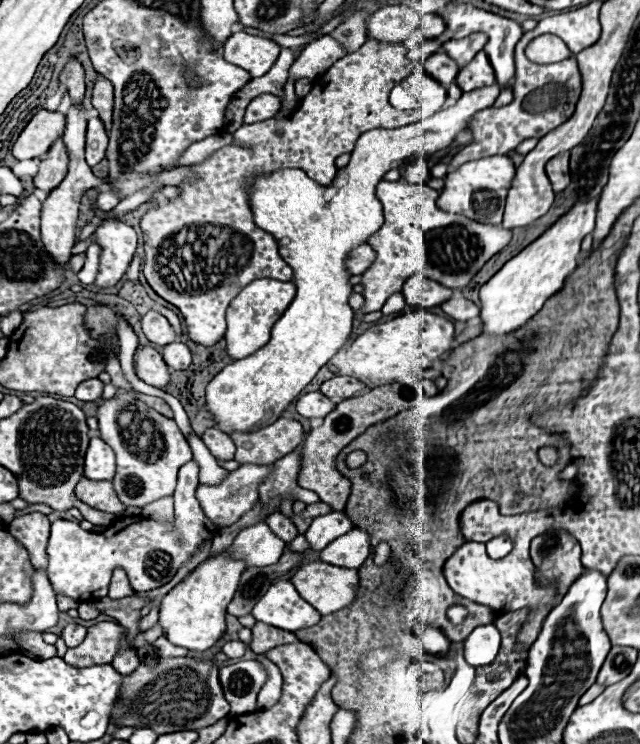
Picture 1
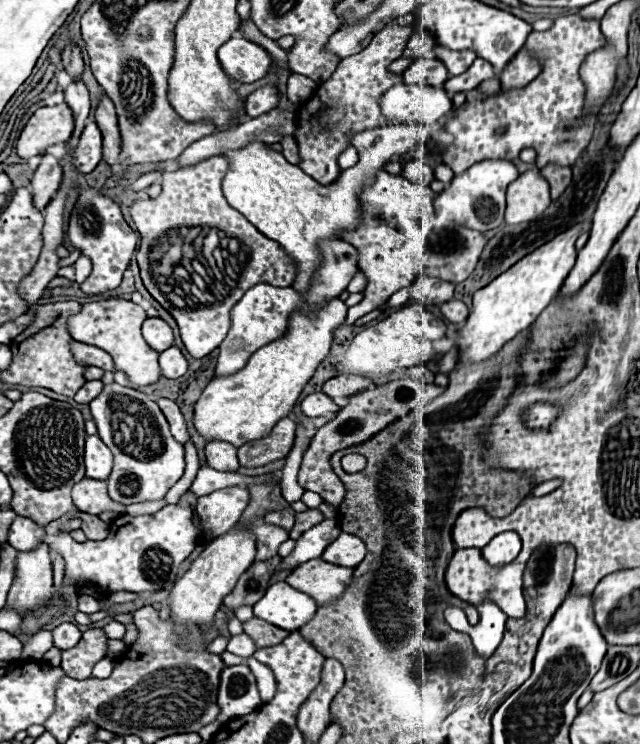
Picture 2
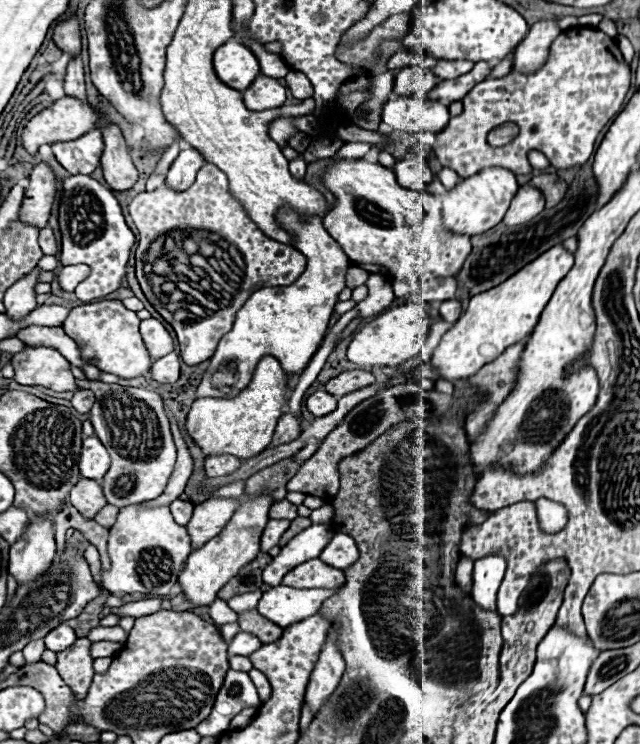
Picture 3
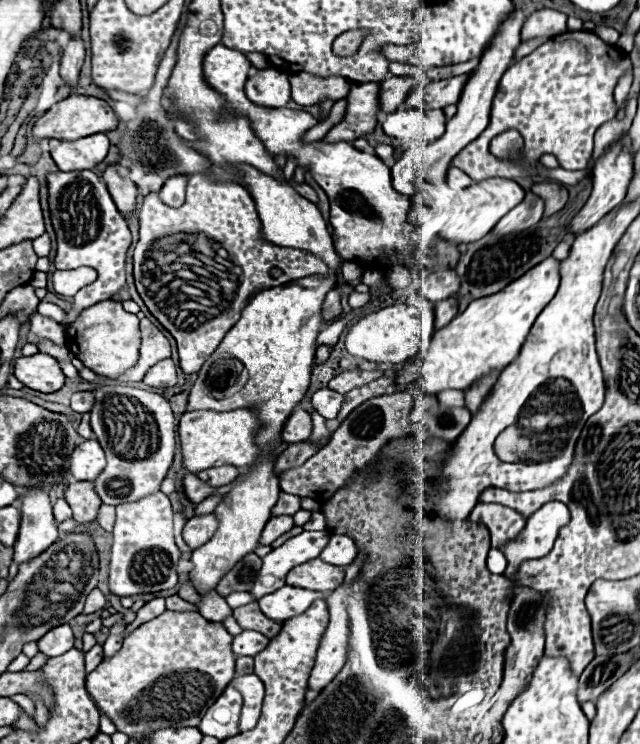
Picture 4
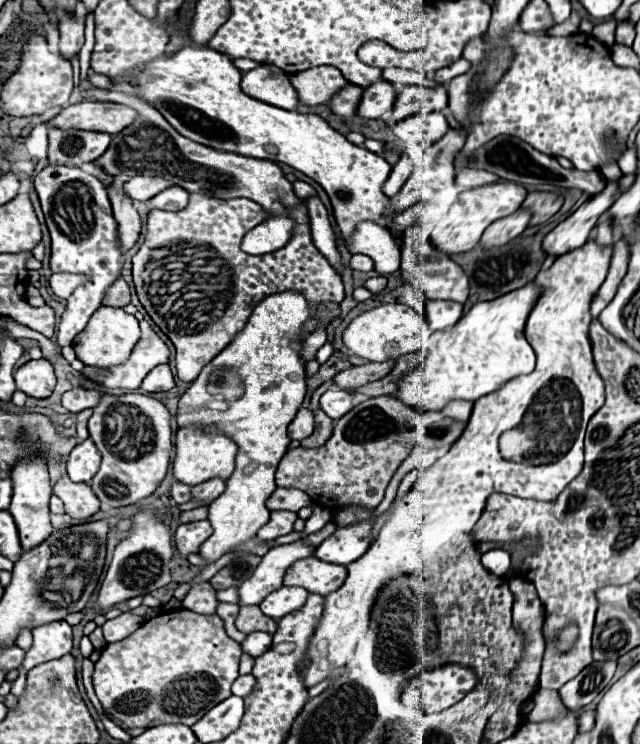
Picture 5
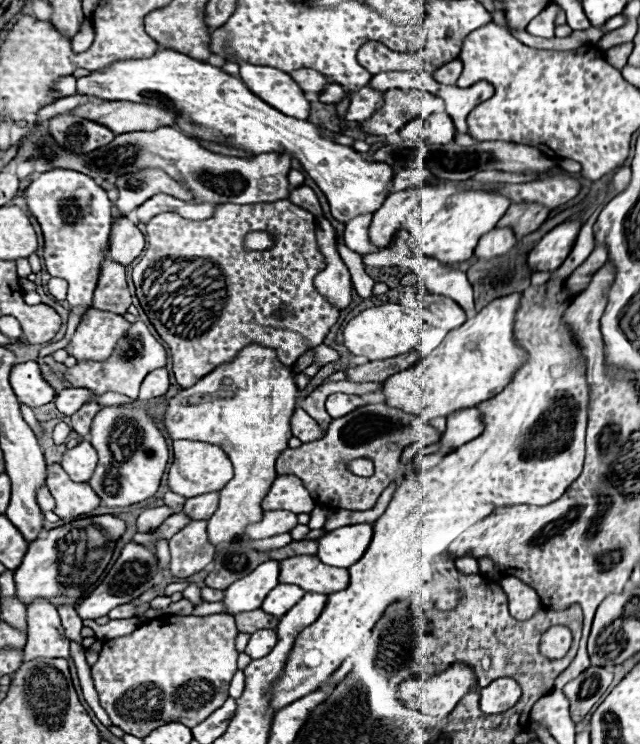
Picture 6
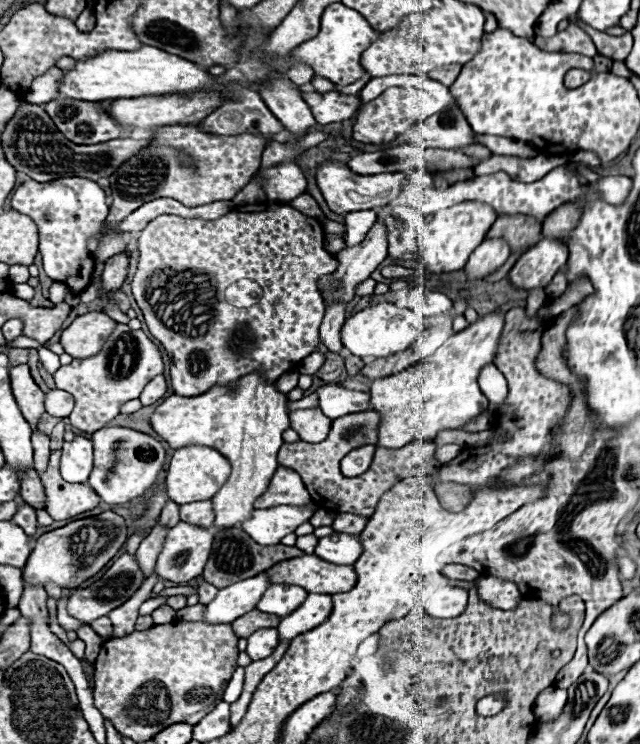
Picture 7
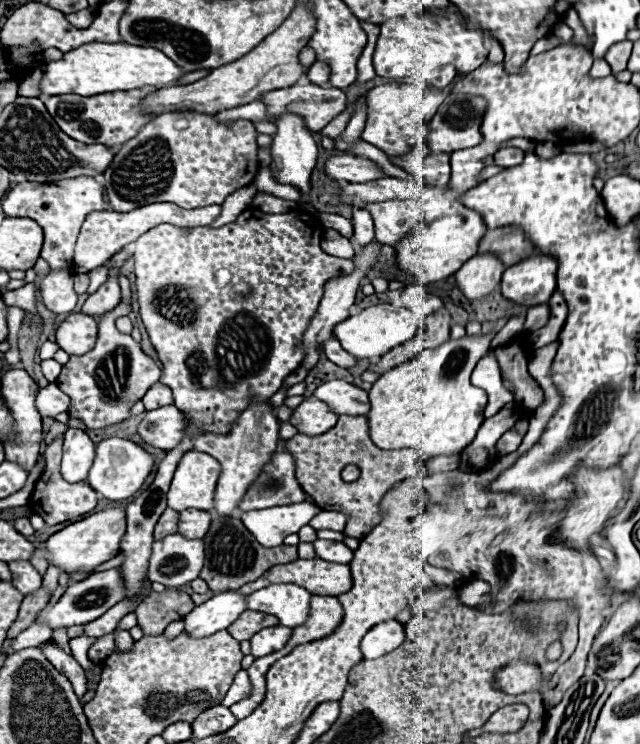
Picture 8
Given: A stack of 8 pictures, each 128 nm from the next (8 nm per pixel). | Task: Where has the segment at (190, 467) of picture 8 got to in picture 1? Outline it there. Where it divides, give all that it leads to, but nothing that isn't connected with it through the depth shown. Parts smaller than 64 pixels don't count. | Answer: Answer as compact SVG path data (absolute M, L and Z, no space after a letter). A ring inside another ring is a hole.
M494 84L494 88L464 92L454 106L416 124L390 130L378 128L362 134L350 164L338 170L328 188L310 180L302 170L288 168L248 178L246 196L254 222L278 240L282 258L294 270L292 282L296 284L296 296L274 324L270 342L252 356L228 364L206 386L206 410L216 422L216 428L230 434L254 432L272 424L302 388L312 382L316 372L344 346L354 320L352 308L348 306L352 284L344 262L348 252L364 244L384 222L382 204L376 198L376 184L404 158L430 155L446 148L476 112L496 102L498 94L498 84Z

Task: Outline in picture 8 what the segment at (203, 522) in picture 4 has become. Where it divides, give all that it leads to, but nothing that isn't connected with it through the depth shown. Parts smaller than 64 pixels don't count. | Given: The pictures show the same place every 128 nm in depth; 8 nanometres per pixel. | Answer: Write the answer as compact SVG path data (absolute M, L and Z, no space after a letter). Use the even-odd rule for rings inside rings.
M170 534L152 544L148 580L160 582L166 588L178 588L198 576L204 564L204 542L188 540L180 534ZM162 566L174 566L176 572L162 574Z

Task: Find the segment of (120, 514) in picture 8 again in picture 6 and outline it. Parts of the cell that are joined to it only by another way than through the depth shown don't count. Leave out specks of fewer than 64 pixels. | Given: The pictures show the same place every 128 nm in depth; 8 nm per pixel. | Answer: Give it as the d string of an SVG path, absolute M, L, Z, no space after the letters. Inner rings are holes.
M112 514L74 520L70 524L44 532L40 538L30 542L22 564L14 572L18 598L24 604L30 604L36 598L48 598L54 606L76 606L86 590L100 578L104 568L108 566L116 542L122 538L124 532L124 520Z

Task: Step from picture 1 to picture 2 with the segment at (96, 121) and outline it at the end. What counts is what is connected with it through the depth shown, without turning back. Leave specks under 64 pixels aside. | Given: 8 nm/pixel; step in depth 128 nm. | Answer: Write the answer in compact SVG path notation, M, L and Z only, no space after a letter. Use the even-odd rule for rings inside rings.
M88 124L80 134L78 146L72 152L72 164L82 172L92 172L102 160L102 136L96 124Z

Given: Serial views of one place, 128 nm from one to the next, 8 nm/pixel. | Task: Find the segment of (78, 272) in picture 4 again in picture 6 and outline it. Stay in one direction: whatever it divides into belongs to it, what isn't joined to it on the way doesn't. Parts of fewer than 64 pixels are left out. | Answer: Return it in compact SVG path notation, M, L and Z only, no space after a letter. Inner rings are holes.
M50 278L50 282L48 282L48 292L56 300L66 300L66 288L68 288L68 284L62 278Z

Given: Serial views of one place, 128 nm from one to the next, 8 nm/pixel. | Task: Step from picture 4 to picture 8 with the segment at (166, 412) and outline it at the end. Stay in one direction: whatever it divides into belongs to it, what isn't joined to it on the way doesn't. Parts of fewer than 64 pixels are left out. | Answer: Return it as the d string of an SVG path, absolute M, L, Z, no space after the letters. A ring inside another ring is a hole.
M106 438L96 448L100 448L100 450L96 450L96 458L90 468L88 484L96 492L100 492L104 498L114 500L114 502L134 496L140 490L140 486L144 484L144 480L148 478L148 474L152 472L152 466L154 466L152 454L148 454L138 444L124 440L124 438Z

